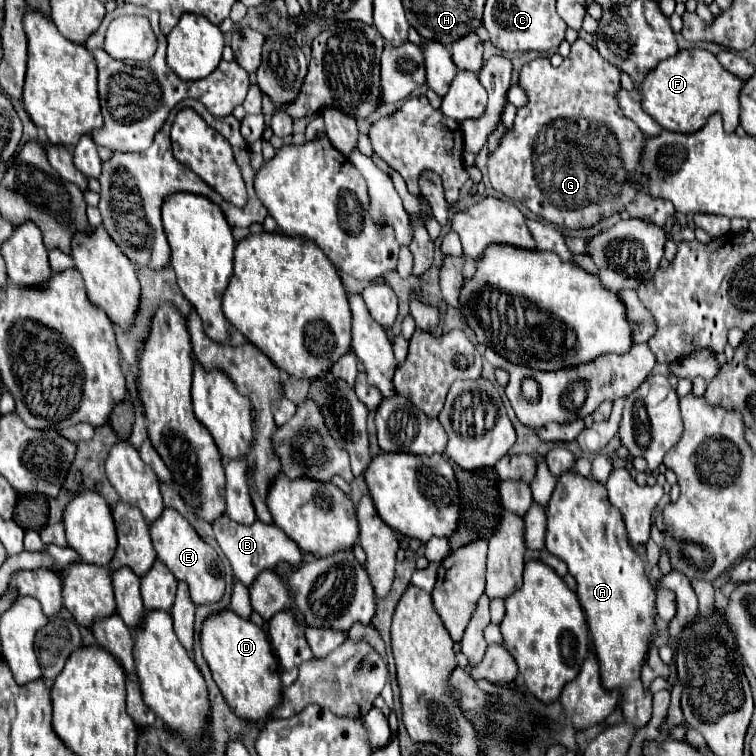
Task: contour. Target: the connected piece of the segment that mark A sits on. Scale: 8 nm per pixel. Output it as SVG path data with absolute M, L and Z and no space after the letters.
M566 471L558 477L558 485L552 493L552 499L548 503L548 525L546 525L546 549L550 555L560 557L566 565L570 575L574 575L578 587L576 595L578 601L586 613L590 631L592 631L592 643L594 651L600 661L600 677L602 685L606 689L620 689L622 691L622 711L626 715L626 721L634 723L636 727L642 727L650 721L652 715L652 695L650 689L642 685L640 681L640 669L648 653L648 645L652 643L656 635L654 627L654 591L652 585L644 573L642 559L634 553L628 541L626 525L620 513L610 505L608 491L602 483L592 481L588 477L582 477L578 471Z

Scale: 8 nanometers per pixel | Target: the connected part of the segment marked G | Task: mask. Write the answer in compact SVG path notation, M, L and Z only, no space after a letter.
M576 39L572 43L572 51L570 55L564 59L564 63L560 67L552 67L550 65L550 59L548 57L538 57L530 63L526 63L522 69L520 69L520 77L518 77L518 85L526 91L526 105L524 107L518 107L516 111L516 119L514 119L514 125L512 129L508 129L502 137L500 137L500 143L498 147L488 155L488 173L490 173L490 183L496 191L502 191L508 199L516 201L516 203L522 203L524 207L528 207L532 213L536 213L538 217L542 217L544 221L548 223L554 223L554 225L562 225L566 229L580 229L580 227L590 227L594 223L598 223L600 219L606 219L618 211L630 211L634 217L648 217L654 225L658 227L664 227L666 221L674 221L674 205L670 201L660 201L660 199L650 199L648 197L648 191L644 189L644 181L646 181L646 175L640 171L640 149L644 145L644 133L640 133L640 129L636 129L634 121L628 121L622 113L620 113L620 107L616 105L616 99L614 99L614 93L616 89L620 89L620 69L614 67L612 63L608 63L596 47L592 47L590 43L586 43L584 39Z

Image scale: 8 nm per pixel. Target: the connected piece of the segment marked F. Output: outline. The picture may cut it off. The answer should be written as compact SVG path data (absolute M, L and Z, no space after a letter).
M680 49L674 57L660 61L636 87L642 97L642 109L658 121L662 129L694 133L704 127L712 113L720 113L724 129L732 133L740 123L740 79L718 65L716 55L706 49Z

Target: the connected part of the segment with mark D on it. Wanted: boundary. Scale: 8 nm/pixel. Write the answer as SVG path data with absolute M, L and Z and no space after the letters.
M224 609L204 619L200 631L200 645L212 677L234 713L248 721L268 719L268 709L274 709L276 701L280 701L282 683L280 667L266 633L252 621L238 617L230 609Z

